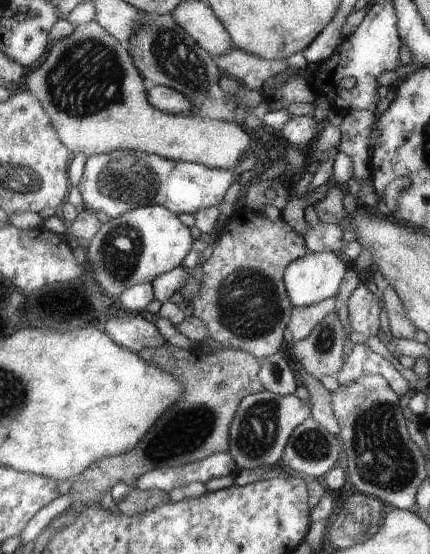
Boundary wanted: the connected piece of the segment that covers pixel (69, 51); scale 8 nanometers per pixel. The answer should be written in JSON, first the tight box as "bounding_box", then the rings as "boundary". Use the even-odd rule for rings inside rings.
{"bounding_box":[22,21,252,170],"boundary":[[[96,21],[77,25],[71,36],[52,44],[44,63],[26,75],[24,81],[22,88],[40,100],[48,115],[51,115],[52,123],[56,131],[59,131],[62,142],[73,154],[83,153],[87,157],[127,149],[229,170],[249,157],[244,156],[244,153],[250,149],[252,139],[240,125],[236,125],[236,120],[229,122],[210,118],[200,119],[184,114],[175,116],[154,107],[148,101],[148,86],[129,54],[128,45],[117,40]]]}

